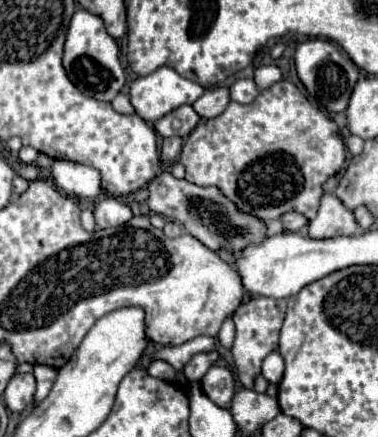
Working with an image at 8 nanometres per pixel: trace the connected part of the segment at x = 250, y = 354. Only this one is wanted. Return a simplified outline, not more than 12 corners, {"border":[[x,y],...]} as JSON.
{"border":[[251,298],[235,310],[237,376],[253,388],[277,350],[287,300]]}

